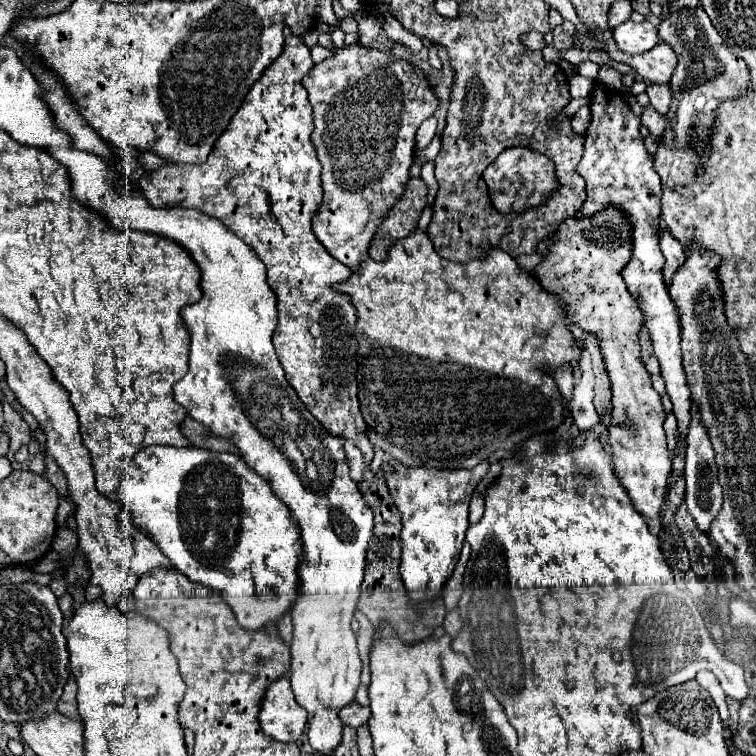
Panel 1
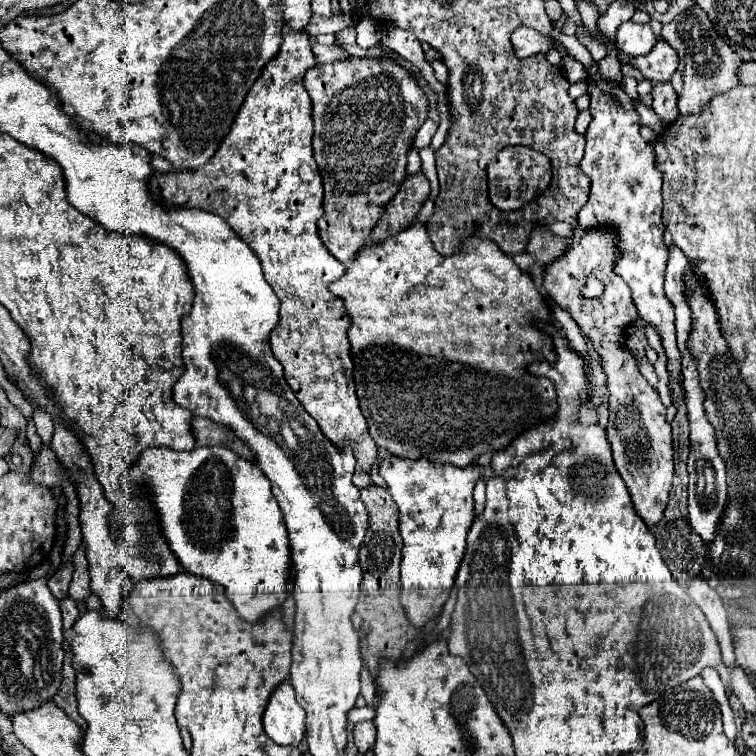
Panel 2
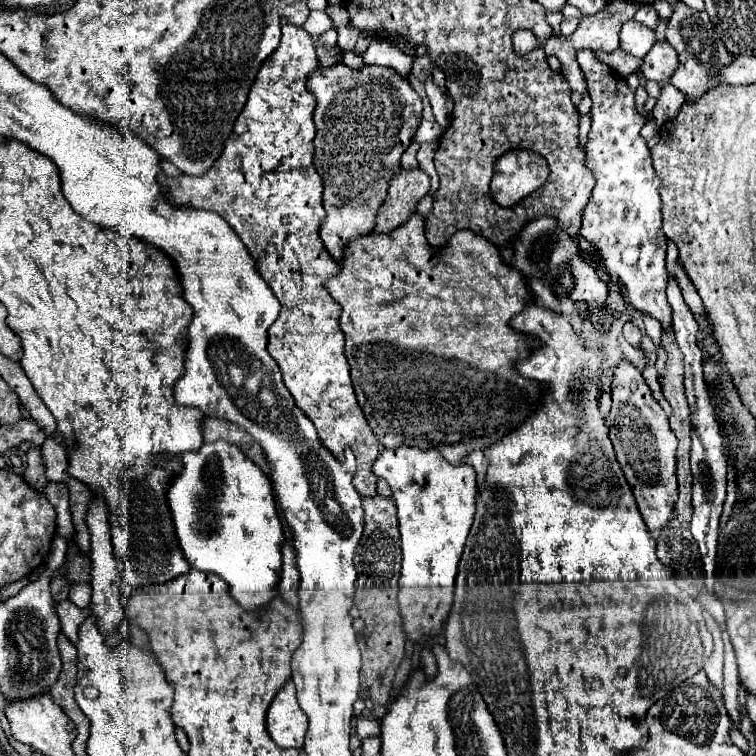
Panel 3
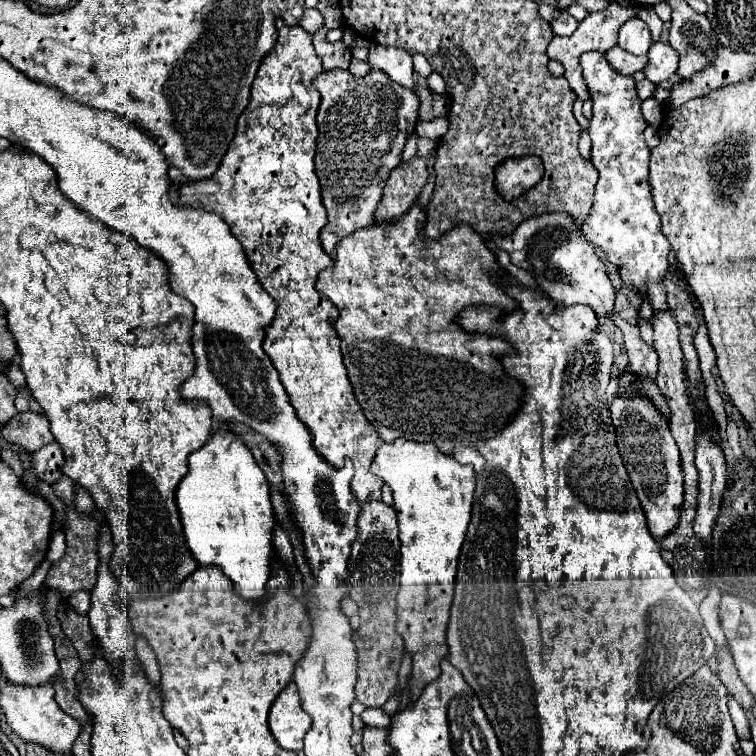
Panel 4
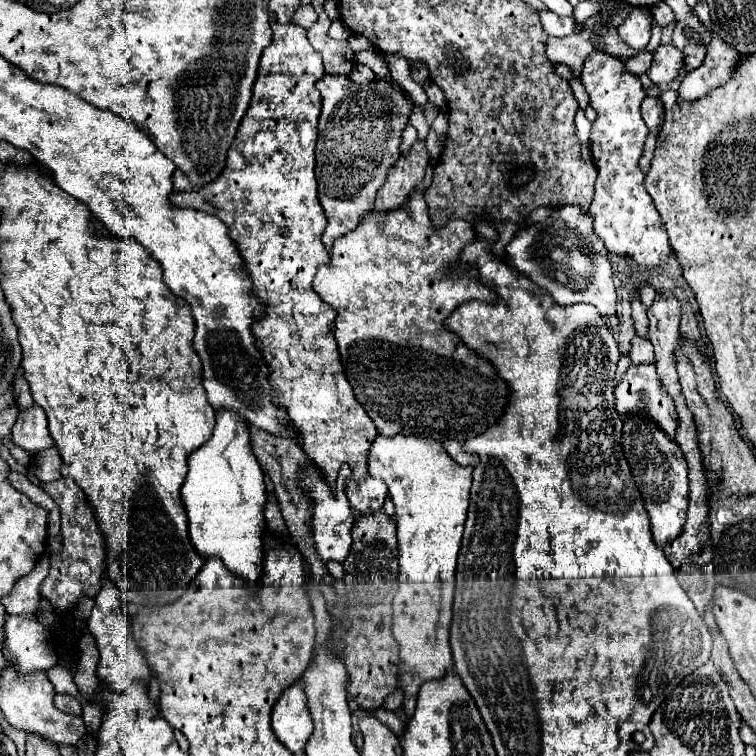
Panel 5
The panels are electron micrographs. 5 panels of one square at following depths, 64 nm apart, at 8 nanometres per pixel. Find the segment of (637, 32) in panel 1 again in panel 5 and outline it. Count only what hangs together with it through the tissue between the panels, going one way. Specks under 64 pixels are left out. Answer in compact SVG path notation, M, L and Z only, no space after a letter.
M634 8L630 16L626 16L618 28L622 40L636 52L646 50L646 44L650 42L650 30L652 30L652 10L650 8Z

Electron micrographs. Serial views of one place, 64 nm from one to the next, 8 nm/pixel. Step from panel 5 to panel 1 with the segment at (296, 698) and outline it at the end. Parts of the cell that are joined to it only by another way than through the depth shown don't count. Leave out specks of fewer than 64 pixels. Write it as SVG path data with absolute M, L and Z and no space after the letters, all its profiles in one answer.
M290 680L272 682L260 708L260 726L264 734L278 742L296 742L306 728L306 712L294 700Z

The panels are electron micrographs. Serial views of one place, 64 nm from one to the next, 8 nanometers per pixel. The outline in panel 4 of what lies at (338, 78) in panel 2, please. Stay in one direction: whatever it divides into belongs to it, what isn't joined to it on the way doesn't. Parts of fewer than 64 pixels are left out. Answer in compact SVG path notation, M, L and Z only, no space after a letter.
M328 70L314 80L314 86L322 96L316 118L320 130L316 176L328 212L328 224L322 228L320 240L324 250L334 256L340 238L372 224L382 188L390 172L402 162L406 138L416 128L418 96L392 82L382 70L372 70L364 78L352 76L348 70Z

